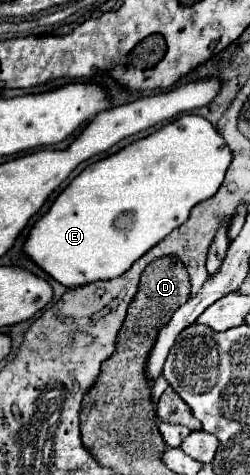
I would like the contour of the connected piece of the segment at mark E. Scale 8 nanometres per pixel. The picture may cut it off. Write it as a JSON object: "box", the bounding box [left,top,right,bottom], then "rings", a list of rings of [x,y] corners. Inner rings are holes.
{"box":[22,115,232,287],"rings":[[[182,115],[156,133],[120,149],[118,153],[90,163],[80,175],[72,179],[72,183],[54,199],[50,209],[32,225],[22,251],[64,287],[80,287],[94,281],[110,281],[114,277],[120,277],[148,249],[152,249],[168,233],[180,227],[188,219],[188,213],[196,203],[210,199],[218,191],[230,161],[232,151],[228,143],[208,119],[200,115]],[[120,213],[130,213],[132,225],[128,229],[114,227],[114,219]]]}

